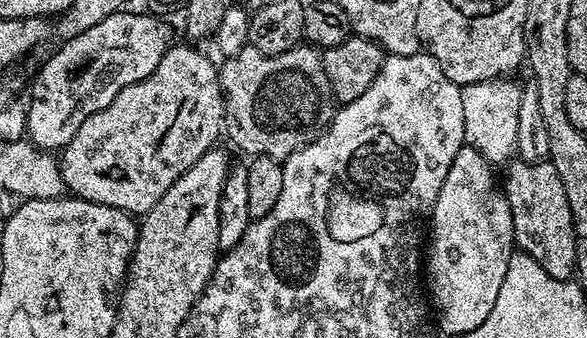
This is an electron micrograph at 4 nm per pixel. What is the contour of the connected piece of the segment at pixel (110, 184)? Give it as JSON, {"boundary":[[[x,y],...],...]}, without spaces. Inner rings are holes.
{"boundary":[[[173,44],[166,51],[166,55],[162,55],[162,63],[158,63],[158,67],[154,67],[151,75],[122,91],[118,91],[118,95],[114,99],[114,103],[110,103],[110,107],[90,115],[90,119],[86,119],[86,123],[82,123],[82,127],[78,127],[74,139],[70,139],[70,143],[64,146],[62,156],[59,158],[60,178],[71,194],[81,197],[83,201],[93,201],[99,205],[109,205],[115,209],[123,209],[125,213],[146,214],[152,210],[154,203],[158,203],[158,199],[162,199],[162,195],[166,195],[166,191],[170,191],[170,187],[184,172],[190,167],[194,167],[194,163],[198,163],[198,159],[202,159],[202,155],[206,155],[206,151],[219,142],[216,140],[222,137],[222,126],[225,124],[226,118],[224,115],[224,92],[220,90],[218,65],[217,62],[212,62],[206,54],[191,49],[191,47],[196,47],[191,44],[188,45]]]}

